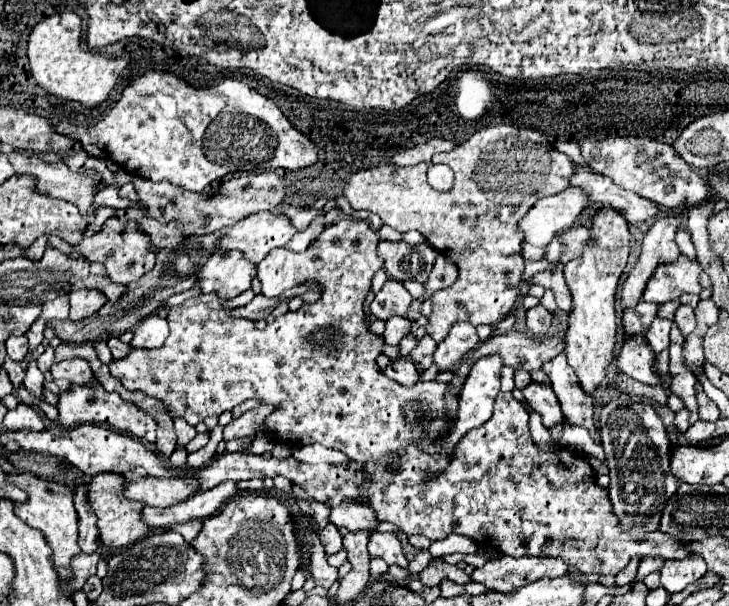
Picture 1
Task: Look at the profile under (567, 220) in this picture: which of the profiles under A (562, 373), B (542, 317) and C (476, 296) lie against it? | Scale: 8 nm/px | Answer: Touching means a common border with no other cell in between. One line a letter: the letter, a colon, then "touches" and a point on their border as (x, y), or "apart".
A: apart
B: apart
C: touches (532, 206)

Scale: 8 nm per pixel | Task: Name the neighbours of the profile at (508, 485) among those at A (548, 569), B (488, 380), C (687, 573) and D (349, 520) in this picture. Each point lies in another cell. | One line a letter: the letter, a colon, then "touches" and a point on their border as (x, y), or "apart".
A: touches (539, 556)
B: touches (482, 424)
C: touches (677, 559)
D: touches (373, 510)

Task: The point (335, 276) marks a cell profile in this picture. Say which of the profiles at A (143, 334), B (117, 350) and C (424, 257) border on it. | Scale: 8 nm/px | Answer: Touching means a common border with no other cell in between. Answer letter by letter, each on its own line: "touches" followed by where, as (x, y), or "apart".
A: touches (161, 345)
B: touches (124, 356)
C: touches (379, 256)

